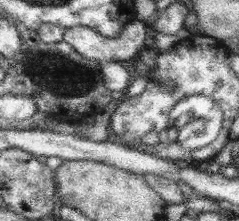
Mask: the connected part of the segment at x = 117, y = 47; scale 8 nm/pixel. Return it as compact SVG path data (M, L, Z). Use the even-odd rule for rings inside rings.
M132 19L120 37L102 35L88 26L64 29L64 40L80 55L102 62L132 61L140 51L148 48L152 34L144 20Z

